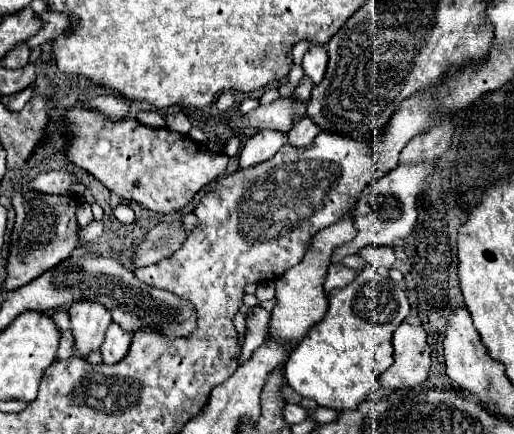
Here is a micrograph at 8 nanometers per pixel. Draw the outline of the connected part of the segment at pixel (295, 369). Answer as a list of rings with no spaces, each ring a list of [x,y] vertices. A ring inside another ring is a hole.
[[[365,266],[349,286],[329,292],[325,318],[317,322],[289,354],[285,364],[287,384],[319,406],[339,412],[355,410],[379,388],[379,376],[393,364],[391,336],[407,316],[407,296],[403,288],[389,278],[389,270]]]

